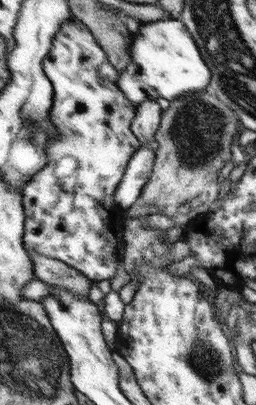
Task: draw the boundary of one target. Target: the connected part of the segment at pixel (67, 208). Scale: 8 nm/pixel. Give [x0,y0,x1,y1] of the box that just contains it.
[23,16,144,283]

